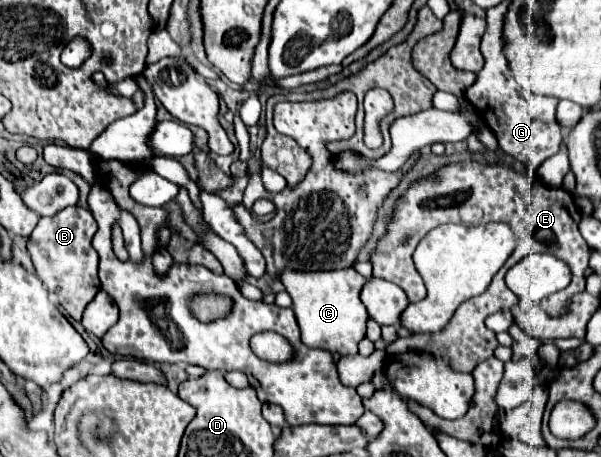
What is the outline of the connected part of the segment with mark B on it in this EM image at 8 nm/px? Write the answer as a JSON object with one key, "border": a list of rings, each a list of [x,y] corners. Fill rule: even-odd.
{"border":[[[66,207],[54,217],[40,217],[28,239],[28,253],[32,257],[36,275],[44,285],[56,295],[58,305],[66,311],[68,317],[82,321],[86,305],[100,291],[98,281],[98,255],[94,253],[90,241],[96,233],[96,221],[88,209]]]}

